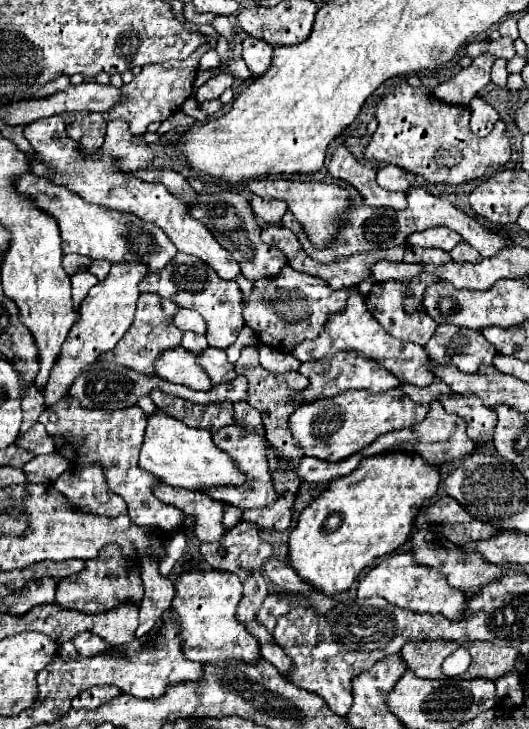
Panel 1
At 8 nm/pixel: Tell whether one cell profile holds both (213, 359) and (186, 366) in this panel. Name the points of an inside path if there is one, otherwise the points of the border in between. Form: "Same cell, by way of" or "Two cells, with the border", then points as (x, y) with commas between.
Two cells, with the border (197, 355), (197, 365), (200, 366), (200, 368), (204, 370), (204, 372), (208, 375), (208, 378), (210, 379), (210, 382), (212, 383), (213, 387)

